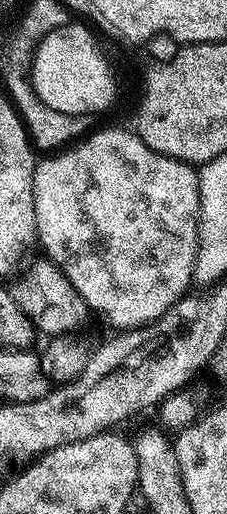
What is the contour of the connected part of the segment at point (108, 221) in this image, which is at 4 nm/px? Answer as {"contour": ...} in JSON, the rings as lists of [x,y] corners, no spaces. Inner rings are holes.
{"contour":[[[133,129],[130,130],[98,130],[83,137],[77,144],[51,153],[34,167],[34,229],[37,245],[42,245],[41,253],[55,262],[64,272],[64,276],[80,292],[91,311],[103,314],[115,327],[115,331],[133,330],[136,326],[147,326],[154,322],[168,308],[178,303],[179,298],[187,293],[186,288],[194,279],[194,261],[198,258],[198,170],[189,162],[181,162],[175,158],[164,156],[148,144],[144,144]]]}

